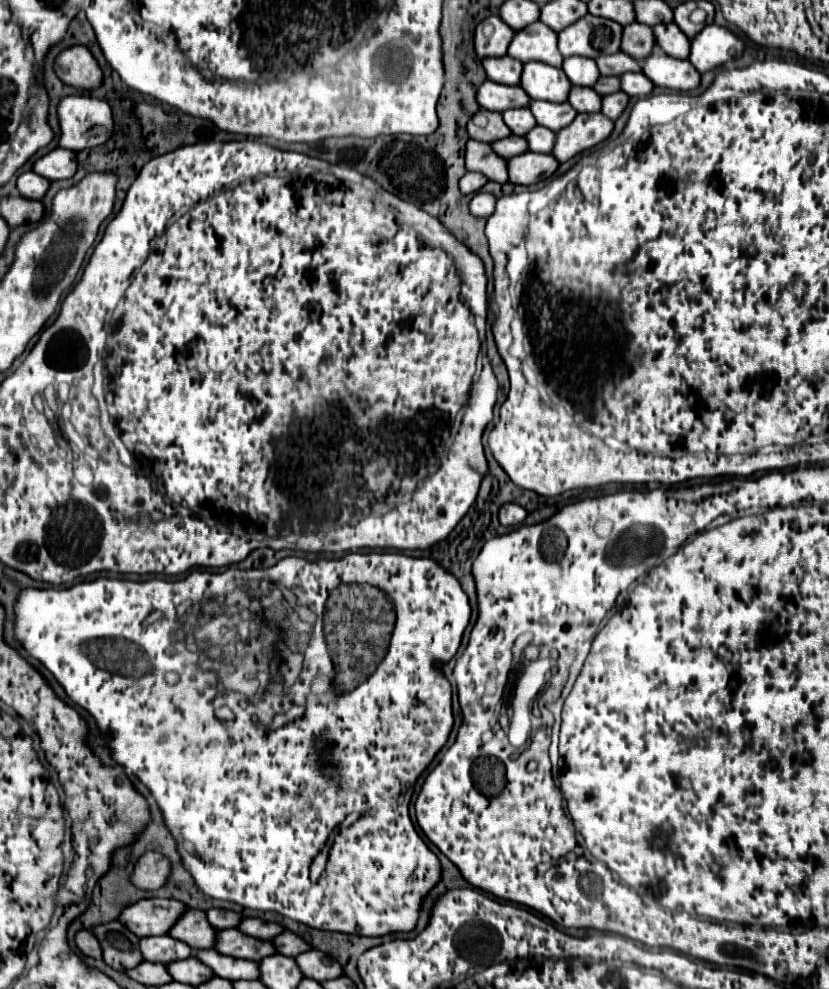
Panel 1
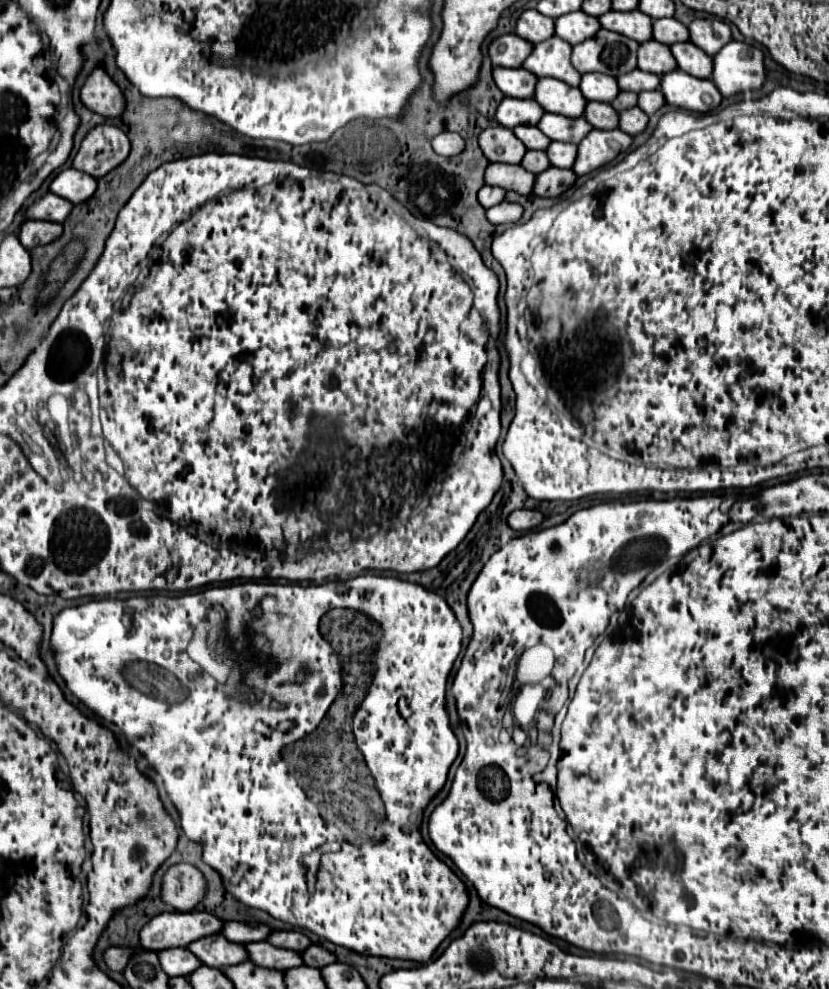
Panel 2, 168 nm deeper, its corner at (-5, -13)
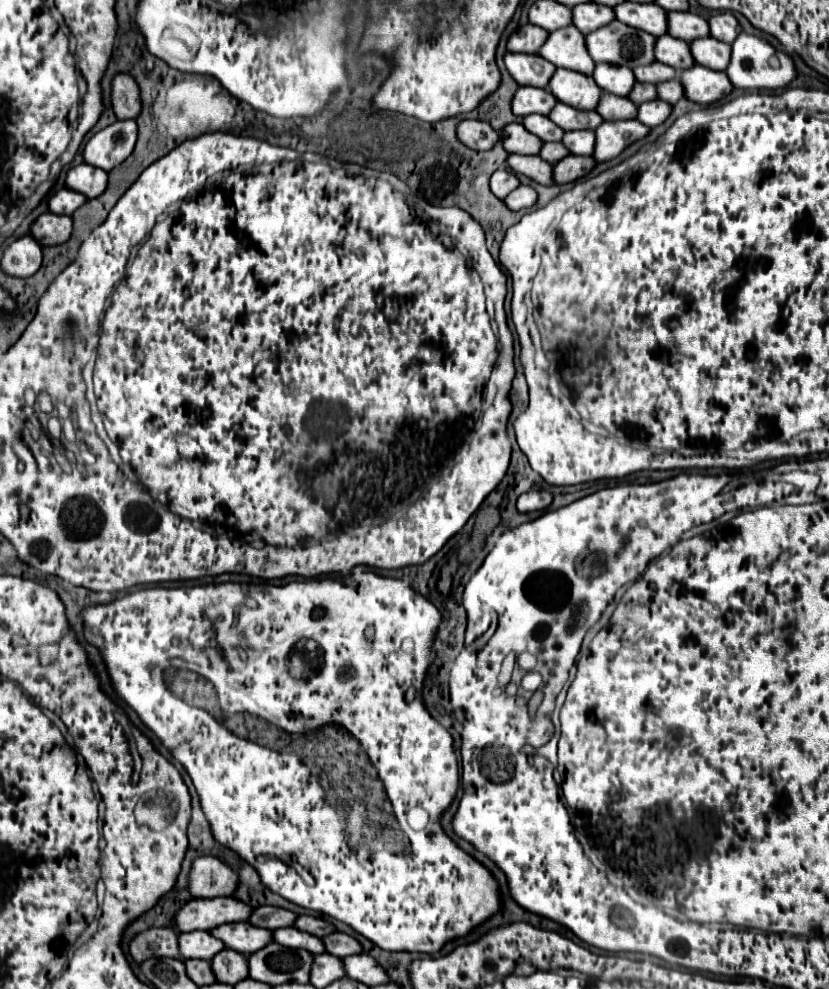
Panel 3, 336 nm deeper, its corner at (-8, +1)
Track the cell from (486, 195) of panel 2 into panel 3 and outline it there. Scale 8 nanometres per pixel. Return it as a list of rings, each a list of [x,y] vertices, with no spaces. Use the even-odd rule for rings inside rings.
[[[498,170],[498,172],[494,172],[492,174],[492,180],[490,180],[490,188],[492,188],[492,192],[500,198],[500,200],[504,200],[512,190],[516,190],[520,186],[520,182],[518,182],[518,178],[516,178],[516,174],[514,172],[508,172],[508,170]]]

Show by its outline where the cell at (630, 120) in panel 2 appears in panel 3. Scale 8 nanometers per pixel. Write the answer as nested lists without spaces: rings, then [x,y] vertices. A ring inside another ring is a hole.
[[[652,100],[638,106],[638,120],[646,126],[660,126],[672,112],[672,106],[664,100]]]

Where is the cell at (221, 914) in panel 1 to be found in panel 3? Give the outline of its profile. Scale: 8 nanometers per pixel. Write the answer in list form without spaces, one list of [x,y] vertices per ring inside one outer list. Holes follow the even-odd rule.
[[[260,906],[250,916],[250,924],[260,926],[260,928],[268,928],[268,930],[276,930],[276,928],[294,926],[296,918],[298,918],[298,914],[294,914],[290,910],[276,908],[276,906]]]

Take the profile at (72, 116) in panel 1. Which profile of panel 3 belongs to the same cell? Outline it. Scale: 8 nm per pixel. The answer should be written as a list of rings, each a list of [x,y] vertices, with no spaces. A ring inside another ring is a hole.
[[[118,120],[88,140],[84,148],[84,160],[90,166],[110,172],[132,154],[136,136],[138,128],[134,120]]]

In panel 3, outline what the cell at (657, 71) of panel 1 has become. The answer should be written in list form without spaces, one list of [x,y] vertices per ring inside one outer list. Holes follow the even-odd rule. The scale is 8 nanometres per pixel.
[[[700,64],[682,72],[682,86],[686,98],[702,106],[714,104],[734,90],[734,86],[730,86],[726,72],[716,72]]]

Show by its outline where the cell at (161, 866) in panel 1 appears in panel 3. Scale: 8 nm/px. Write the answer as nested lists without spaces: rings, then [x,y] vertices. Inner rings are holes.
[[[200,856],[190,870],[190,892],[194,898],[234,896],[238,874],[214,856]]]

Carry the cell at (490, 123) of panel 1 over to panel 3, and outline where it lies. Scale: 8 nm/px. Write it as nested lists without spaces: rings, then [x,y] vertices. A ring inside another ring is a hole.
[[[508,124],[504,128],[504,148],[508,154],[538,154],[542,144],[544,142],[522,124]]]

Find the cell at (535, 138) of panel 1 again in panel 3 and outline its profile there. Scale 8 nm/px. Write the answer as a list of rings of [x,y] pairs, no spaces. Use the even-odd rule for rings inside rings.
[[[574,130],[574,132],[566,132],[562,142],[572,154],[592,156],[596,134],[594,134],[594,130]]]

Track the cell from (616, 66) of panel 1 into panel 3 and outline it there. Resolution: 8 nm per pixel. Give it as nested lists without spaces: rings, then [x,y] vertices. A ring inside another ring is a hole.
[[[662,62],[648,64],[648,66],[638,66],[638,68],[634,68],[634,74],[636,74],[638,82],[650,82],[650,84],[660,84],[664,80],[676,78],[676,70],[672,66],[662,64]]]

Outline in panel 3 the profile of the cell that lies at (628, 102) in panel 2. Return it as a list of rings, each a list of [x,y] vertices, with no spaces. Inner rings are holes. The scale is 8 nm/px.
[[[636,84],[634,86],[634,90],[630,92],[630,96],[628,96],[634,104],[644,104],[644,102],[648,102],[648,100],[656,100],[658,96],[656,96],[656,86],[652,86],[652,84]]]

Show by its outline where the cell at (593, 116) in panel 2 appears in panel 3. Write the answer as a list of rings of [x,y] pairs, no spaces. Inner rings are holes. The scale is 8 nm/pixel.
[[[604,92],[596,112],[604,120],[630,120],[630,118],[636,118],[636,108],[638,106],[632,104],[632,100],[622,98],[622,96],[612,96],[612,94]]]

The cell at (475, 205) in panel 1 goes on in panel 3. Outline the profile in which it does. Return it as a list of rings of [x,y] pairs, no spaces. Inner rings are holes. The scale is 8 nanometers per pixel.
[[[518,186],[514,192],[508,194],[504,200],[510,210],[522,210],[522,208],[532,208],[538,200],[538,194],[532,186]]]

